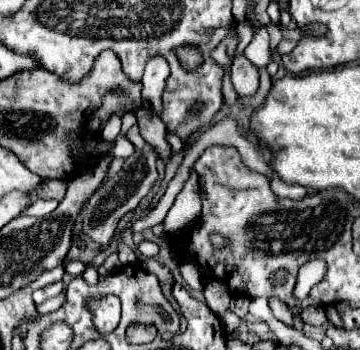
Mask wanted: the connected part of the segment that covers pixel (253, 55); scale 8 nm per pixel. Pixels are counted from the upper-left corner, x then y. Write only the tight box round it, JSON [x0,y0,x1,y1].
[245,26,271,66]

